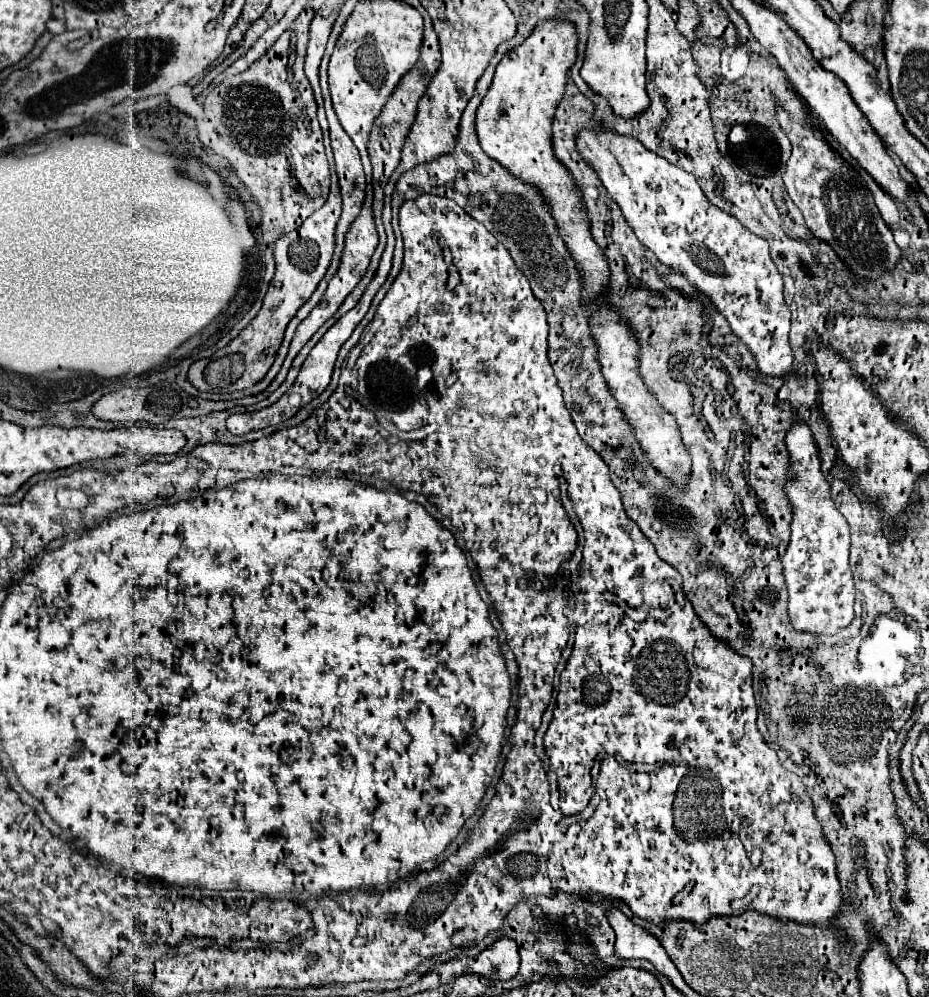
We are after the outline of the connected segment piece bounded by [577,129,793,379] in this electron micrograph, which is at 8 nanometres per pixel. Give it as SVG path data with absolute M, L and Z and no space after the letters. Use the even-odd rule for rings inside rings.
M581 131L577 139L579 155L597 171L609 195L621 207L627 223L635 231L637 239L651 249L657 259L671 265L673 271L683 273L701 293L709 295L719 313L729 321L733 333L751 349L759 371L771 377L787 377L793 363L793 353L789 347L789 319L791 311L783 299L783 279L769 257L769 245L765 239L753 235L735 217L727 215L719 207L711 205L703 195L701 187L691 173L667 163L663 157L645 149L633 137L621 137L613 131Z

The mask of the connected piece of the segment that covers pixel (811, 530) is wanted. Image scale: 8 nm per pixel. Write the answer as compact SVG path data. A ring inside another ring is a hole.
M795 423L787 433L787 449L791 455L791 471L793 479L785 485L785 493L793 505L793 523L791 523L791 543L783 557L783 573L789 587L789 617L799 631L811 633L835 633L841 627L853 621L853 603L855 603L855 587L853 575L849 567L849 525L845 517L837 511L831 495L829 483L821 473L821 459L819 451L813 443L811 431L807 423Z

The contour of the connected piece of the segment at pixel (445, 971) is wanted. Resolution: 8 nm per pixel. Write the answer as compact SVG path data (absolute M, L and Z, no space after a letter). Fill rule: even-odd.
M499 937L493 945L483 949L477 957L459 955L455 959L449 959L437 965L439 977L443 981L459 973L479 973L491 979L507 981L517 973L517 969L519 969L517 943L509 937Z

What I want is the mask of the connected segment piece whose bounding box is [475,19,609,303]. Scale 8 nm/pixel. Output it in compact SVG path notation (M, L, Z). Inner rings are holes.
M553 19L537 23L535 31L525 39L525 43L507 53L497 65L489 93L477 109L475 129L481 149L491 159L501 163L501 167L505 167L513 177L533 185L539 191L543 203L549 207L549 213L557 223L561 239L565 239L565 245L569 247L569 253L577 263L583 287L581 299L583 303L591 303L609 285L609 263L589 231L589 217L585 213L583 193L575 185L575 177L571 175L571 171L555 157L551 141L555 109L563 99L567 71L573 67L575 59L577 31L573 23Z

